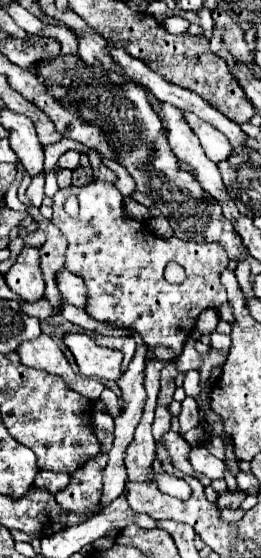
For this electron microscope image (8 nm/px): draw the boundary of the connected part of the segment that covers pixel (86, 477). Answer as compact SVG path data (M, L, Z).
M98 454L88 460L84 468L76 470L70 476L70 484L58 492L56 502L64 512L72 512L76 516L88 516L100 502L102 488L102 470L108 462L106 454Z

